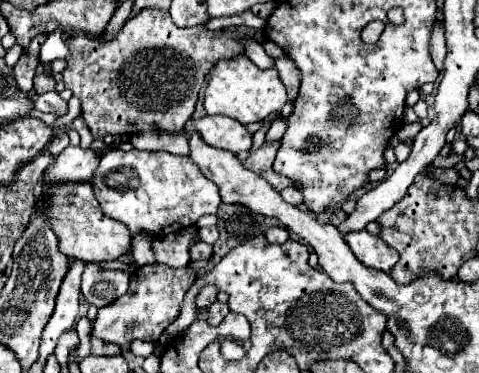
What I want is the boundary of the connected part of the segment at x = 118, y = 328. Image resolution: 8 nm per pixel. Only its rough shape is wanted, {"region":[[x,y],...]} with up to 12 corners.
{"region":[[136,268],[92,334],[130,350],[178,318],[190,268]]}

